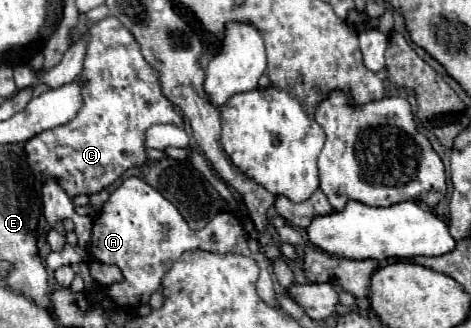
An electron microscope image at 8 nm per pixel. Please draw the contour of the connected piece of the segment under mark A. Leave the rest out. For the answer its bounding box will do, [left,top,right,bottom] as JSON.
[89,176,279,308]

